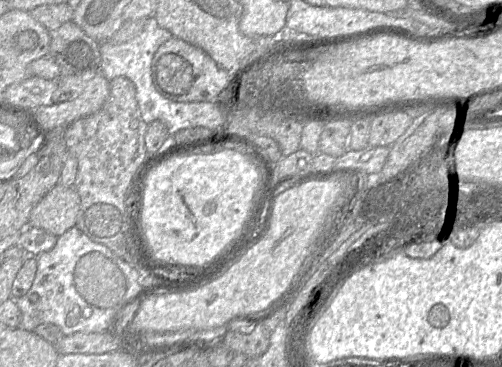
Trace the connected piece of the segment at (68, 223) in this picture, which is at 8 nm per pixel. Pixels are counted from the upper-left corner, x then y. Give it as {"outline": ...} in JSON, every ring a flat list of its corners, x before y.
{"outline":[[54,186,32,209,29,226,41,228,57,237,76,226,80,197,73,187]]}

